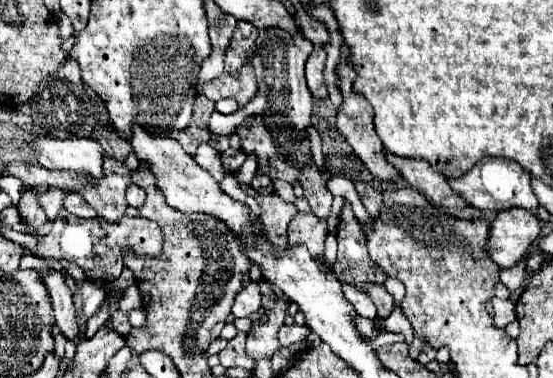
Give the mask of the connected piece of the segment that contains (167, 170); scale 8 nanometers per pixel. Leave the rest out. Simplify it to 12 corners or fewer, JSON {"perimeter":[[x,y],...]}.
{"perimeter":[[131,129],[137,159],[183,213],[209,213],[239,235],[247,205],[169,135]]}

